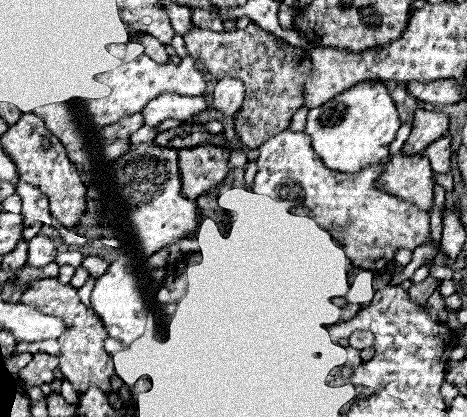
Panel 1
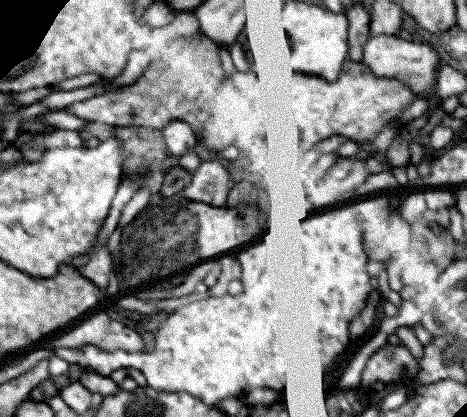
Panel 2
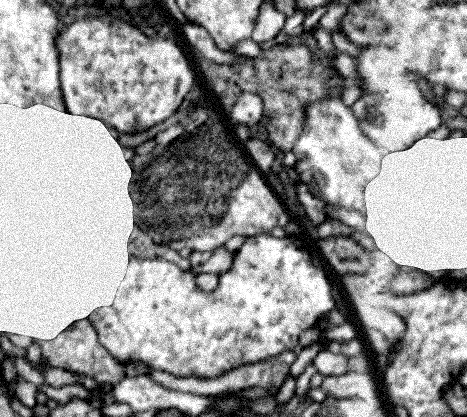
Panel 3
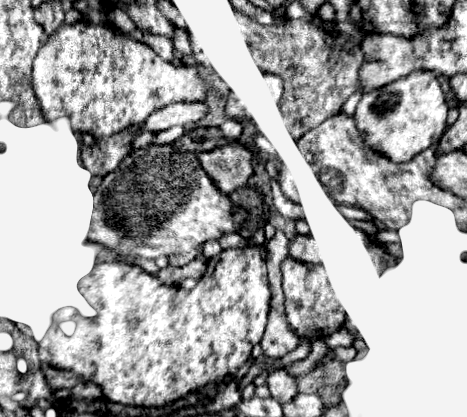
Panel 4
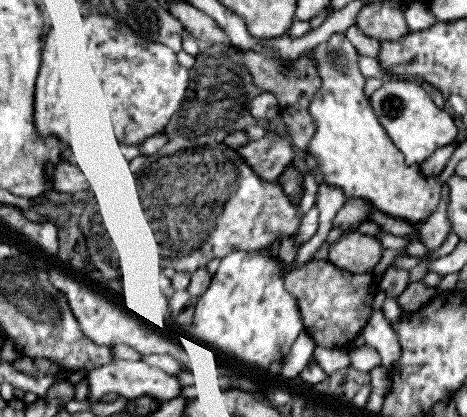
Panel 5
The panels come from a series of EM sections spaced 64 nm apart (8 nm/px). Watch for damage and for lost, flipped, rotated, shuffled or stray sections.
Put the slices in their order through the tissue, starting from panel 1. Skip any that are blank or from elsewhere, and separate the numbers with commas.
1, 4, 2, 3, 5

